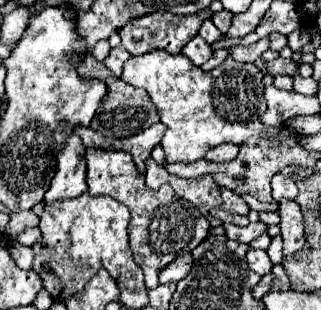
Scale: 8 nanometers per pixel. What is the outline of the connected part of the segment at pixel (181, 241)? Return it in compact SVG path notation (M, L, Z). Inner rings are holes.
M86 148L86 168L88 168L88 192L90 194L108 194L118 202L126 204L130 210L130 248L136 264L144 270L146 288L156 288L158 274L178 256L192 252L210 230L208 220L184 198L176 196L172 186L164 184L160 190L150 190L144 184L144 176L136 170L132 156L120 150L100 150Z

